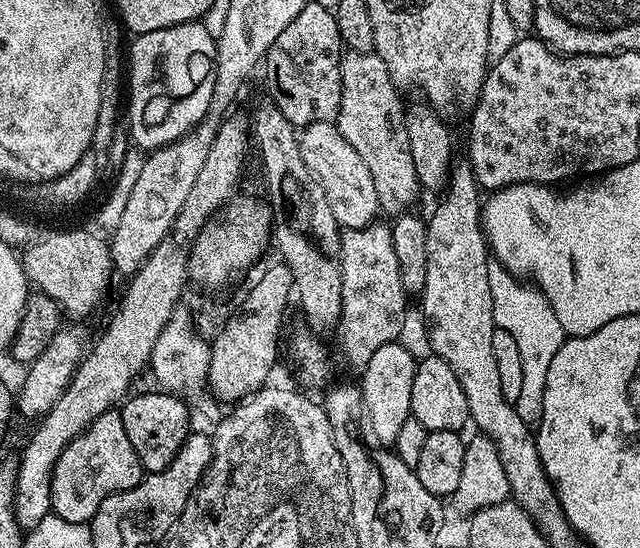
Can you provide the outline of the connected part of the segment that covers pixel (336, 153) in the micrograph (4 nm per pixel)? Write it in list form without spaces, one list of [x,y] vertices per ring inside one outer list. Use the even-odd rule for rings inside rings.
[[[333,122],[309,123],[301,128],[298,148],[304,165],[308,165],[320,189],[324,189],[328,205],[332,205],[332,217],[336,217],[339,228],[366,227],[379,218],[380,208],[376,185],[372,185],[372,173],[368,173],[368,165],[364,165],[360,153],[356,153],[356,149],[352,149],[352,145],[344,141]]]

